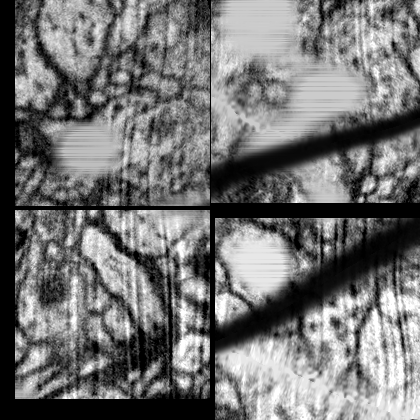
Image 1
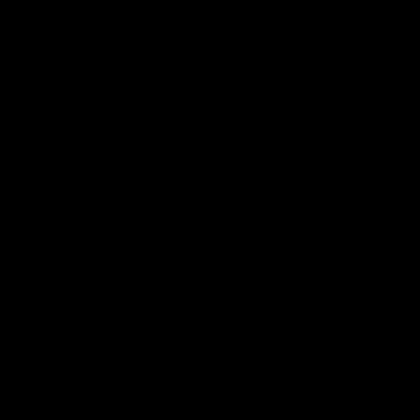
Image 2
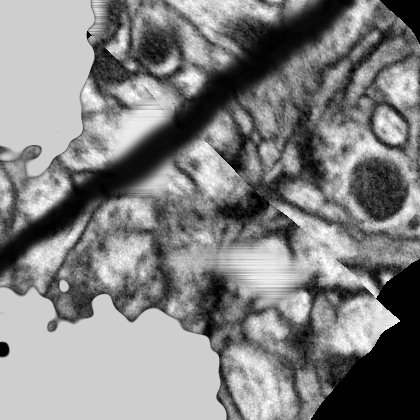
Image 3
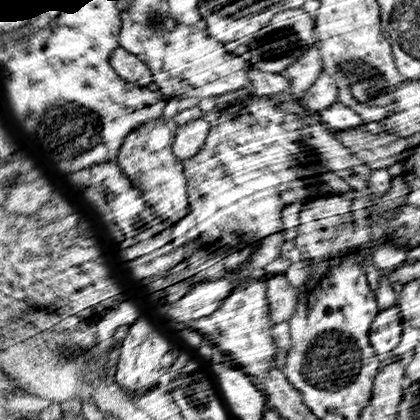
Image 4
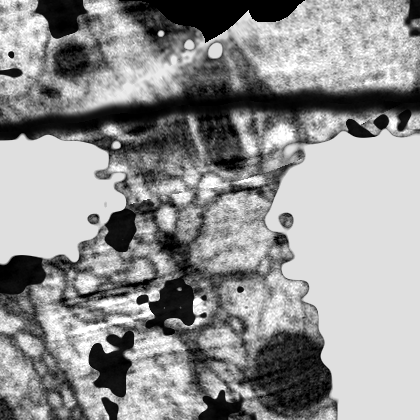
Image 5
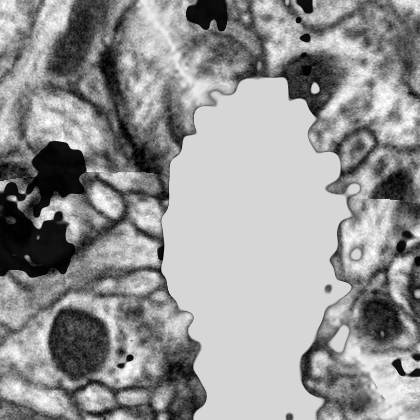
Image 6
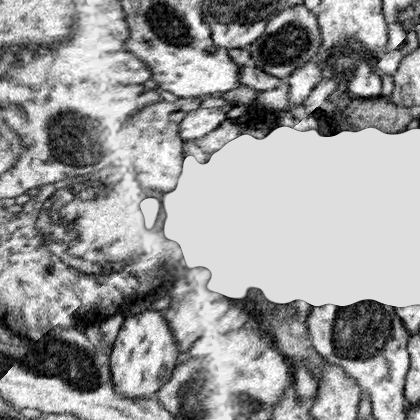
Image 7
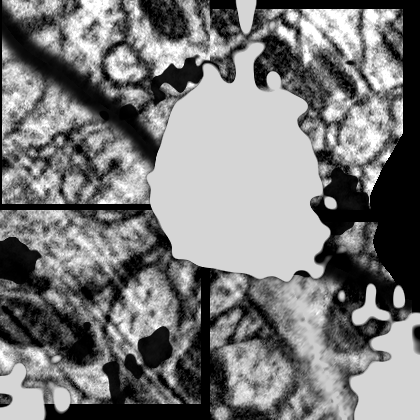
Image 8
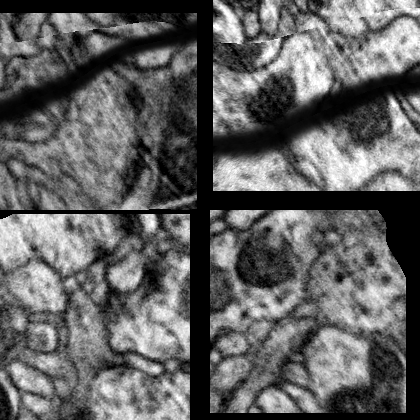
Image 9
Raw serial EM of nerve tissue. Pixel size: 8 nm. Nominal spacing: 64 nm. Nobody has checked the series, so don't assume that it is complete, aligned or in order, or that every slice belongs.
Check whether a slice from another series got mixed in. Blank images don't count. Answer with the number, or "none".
5

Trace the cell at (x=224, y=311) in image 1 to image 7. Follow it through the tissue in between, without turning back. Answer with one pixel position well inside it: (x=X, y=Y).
(x=200, y=122)

